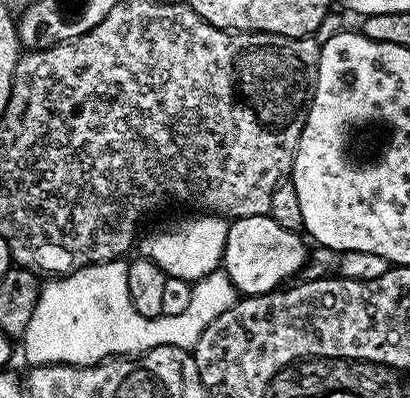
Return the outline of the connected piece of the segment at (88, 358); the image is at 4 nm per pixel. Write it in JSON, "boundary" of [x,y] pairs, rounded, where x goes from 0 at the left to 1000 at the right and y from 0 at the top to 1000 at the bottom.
{"boundary":[[[305,648],[217,661],[193,681],[168,691],[132,696],[124,711],[93,734],[88,776],[78,776],[78,807],[68,807],[68,827],[54,839],[49,869],[63,879],[66,915],[110,917],[117,912],[163,912],[168,922],[217,922],[237,917],[271,897],[334,897],[376,872],[471,874],[483,849],[554,781],[576,756],[576,734],[549,676],[507,686],[468,719],[468,759],[459,776],[429,796],[390,789],[378,802],[341,796],[332,776],[322,776],[322,746],[312,746],[312,658]]]}

